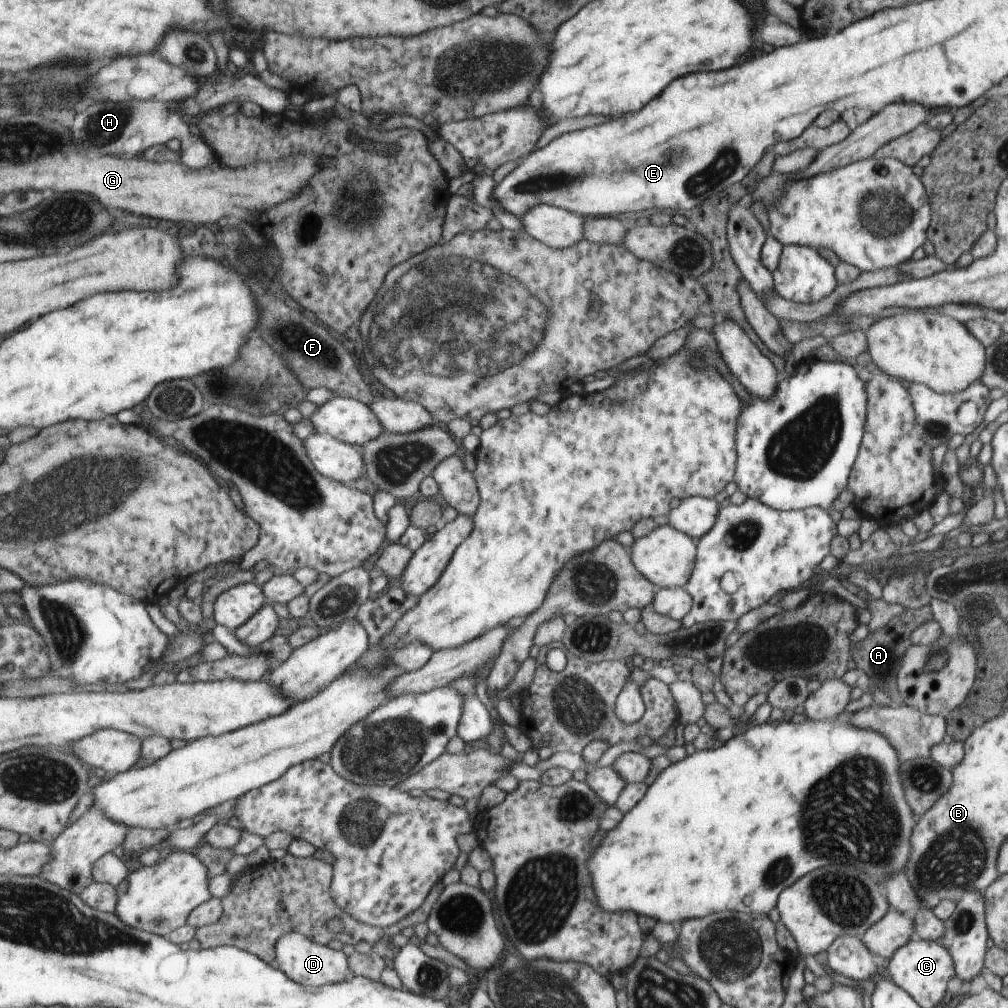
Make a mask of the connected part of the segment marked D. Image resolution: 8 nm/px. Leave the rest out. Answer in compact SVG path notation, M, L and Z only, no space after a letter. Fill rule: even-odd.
M291 932L276 946L276 958L273 963L293 980L309 987L320 987L347 980L351 976L351 966L345 952L334 950L331 946L318 943L305 933Z

